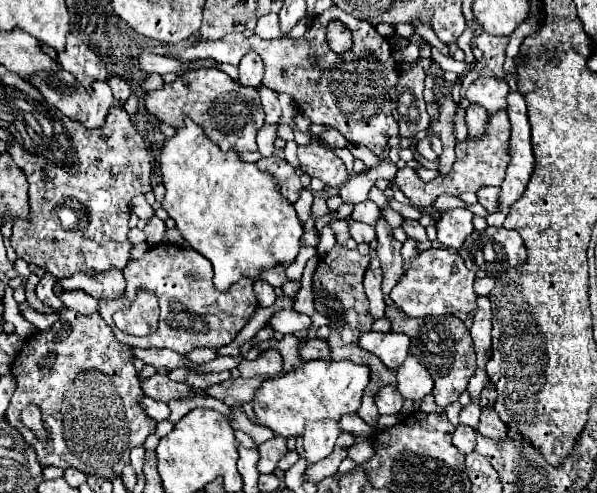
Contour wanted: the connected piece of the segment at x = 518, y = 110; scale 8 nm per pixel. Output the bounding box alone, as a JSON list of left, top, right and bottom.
[498,93,534,211]

